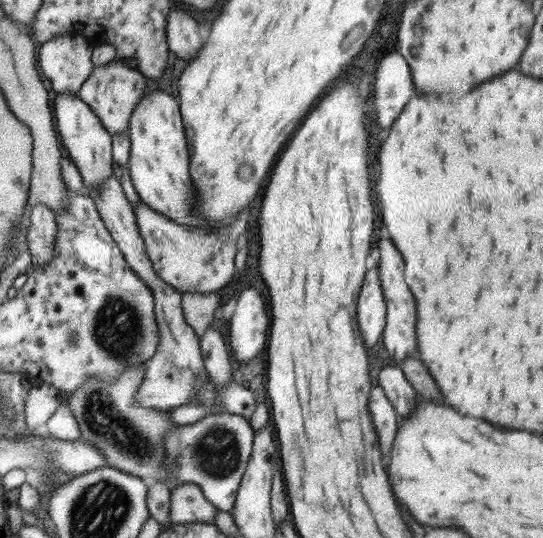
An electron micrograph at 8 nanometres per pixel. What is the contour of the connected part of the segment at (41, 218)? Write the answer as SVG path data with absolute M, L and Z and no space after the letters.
M35 204L29 211L26 249L31 252L31 266L42 266L54 253L56 232L54 213L43 204Z

